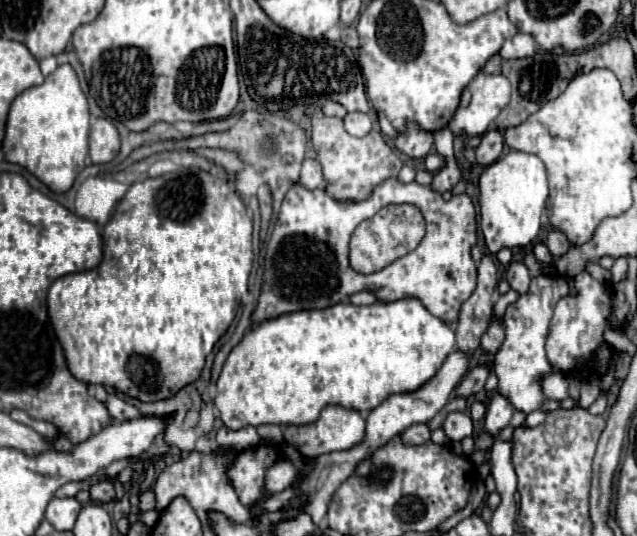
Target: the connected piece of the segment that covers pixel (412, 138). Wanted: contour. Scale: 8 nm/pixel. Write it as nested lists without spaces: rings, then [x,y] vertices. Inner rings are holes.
[[[409,124],[407,132],[397,134],[393,144],[409,158],[425,158],[429,154],[429,148],[433,146],[433,134],[421,130],[417,124]]]

